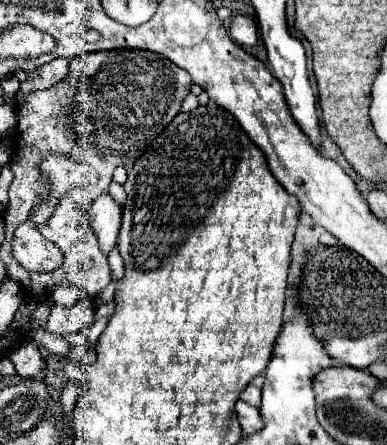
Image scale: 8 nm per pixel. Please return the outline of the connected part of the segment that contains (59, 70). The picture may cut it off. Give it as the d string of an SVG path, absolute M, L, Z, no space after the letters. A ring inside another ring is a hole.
M55 58L53 62L39 66L39 70L35 70L33 74L29 74L29 80L25 80L17 92L17 104L23 106L23 96L35 90L43 90L43 88L51 88L55 84L59 84L65 76L67 76L67 66L69 60L67 58Z

